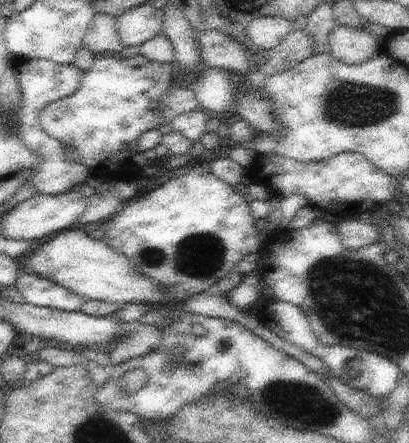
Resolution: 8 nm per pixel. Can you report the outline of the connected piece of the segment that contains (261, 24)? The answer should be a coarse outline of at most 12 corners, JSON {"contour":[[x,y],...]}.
{"contour":[[258,18],[244,26],[250,42],[270,50],[284,42],[294,22]]}

